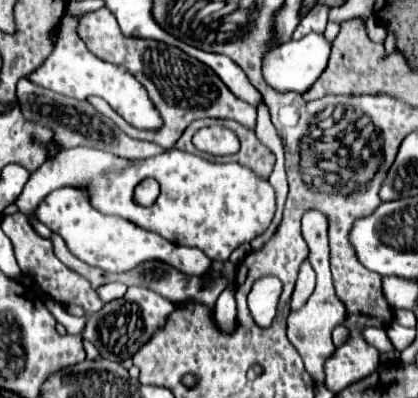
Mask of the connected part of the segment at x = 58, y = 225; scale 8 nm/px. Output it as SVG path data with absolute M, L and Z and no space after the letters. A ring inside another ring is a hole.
M62 187L52 191L36 209L36 217L42 223L48 223L50 229L58 229L58 235L64 237L68 249L80 261L100 267L104 271L112 271L112 273L130 271L140 261L158 259L186 275L202 275L212 263L208 255L204 255L204 251L200 251L198 247L176 245L164 239L162 235L158 235L156 231L148 231L128 219L122 219L118 215L102 215L88 201L88 191L80 187Z

